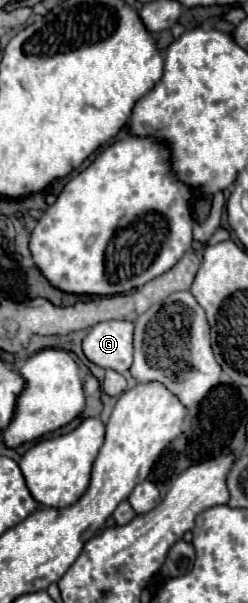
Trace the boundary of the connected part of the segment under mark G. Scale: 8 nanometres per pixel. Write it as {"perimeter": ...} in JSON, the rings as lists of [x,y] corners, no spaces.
{"perimeter":[[[130,321],[98,323],[84,337],[82,351],[94,365],[124,373],[132,363],[132,331]]]}

